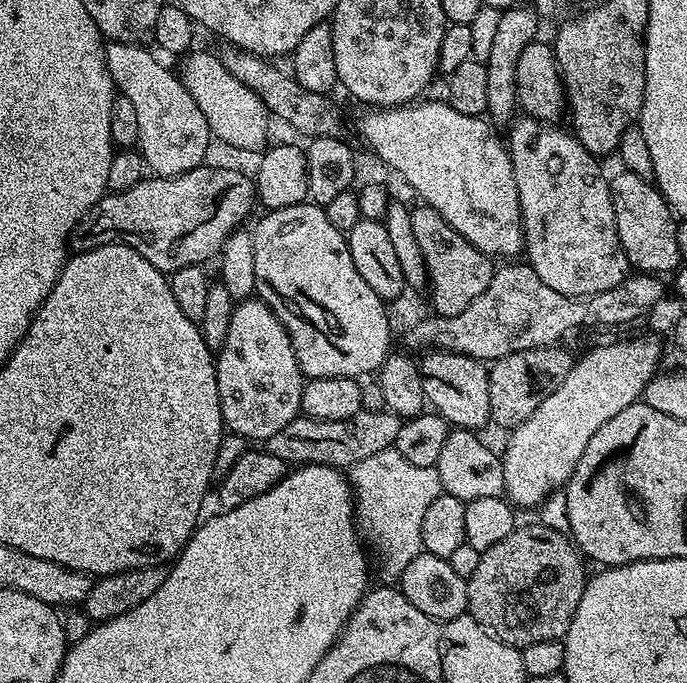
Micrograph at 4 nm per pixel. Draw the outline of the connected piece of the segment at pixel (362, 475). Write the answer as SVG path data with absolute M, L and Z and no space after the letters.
M393 446L378 450L378 454L370 454L370 458L362 458L362 462L347 469L346 475L352 486L356 526L363 543L374 557L375 571L376 568L380 571L380 576L384 579L381 581L399 581L406 566L423 551L423 515L426 514L427 507L443 493L437 470L435 467L420 467L408 463Z

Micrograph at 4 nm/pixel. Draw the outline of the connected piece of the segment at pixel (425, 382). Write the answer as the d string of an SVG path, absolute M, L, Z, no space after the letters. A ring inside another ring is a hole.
M428 350L419 357L424 399L449 425L479 430L492 419L490 414L489 365L466 354ZM433 404L433 405L432 405Z

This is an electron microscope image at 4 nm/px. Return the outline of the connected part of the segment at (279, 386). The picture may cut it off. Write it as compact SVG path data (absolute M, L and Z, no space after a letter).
M249 298L239 301L233 307L230 330L226 333L226 342L218 350L215 361L220 409L224 427L229 433L242 436L248 442L267 442L274 434L278 434L278 430L282 430L282 426L286 426L286 422L301 415L300 403L306 377L298 366L290 336L264 300Z

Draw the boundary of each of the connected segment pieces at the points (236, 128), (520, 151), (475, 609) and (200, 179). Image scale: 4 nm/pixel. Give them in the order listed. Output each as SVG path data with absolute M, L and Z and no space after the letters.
M189 51L183 57L185 60L182 79L186 90L190 90L194 102L198 102L198 110L206 114L208 129L217 141L221 140L232 148L241 148L244 152L259 153L269 143L270 113L262 98L254 90L250 90L250 87L242 86L242 82L238 82L238 78L230 74L230 70L222 66L219 55L212 53L211 56L208 52L196 51Z
M527 114L511 121L507 129L506 147L512 157L514 186L518 186L520 225L524 228L523 255L534 274L567 296L602 294L602 290L614 290L630 274L630 265L618 238L618 226L614 222L614 202L609 177L600 169L601 161L592 156L571 131L564 132L555 123L535 120Z
M539 522L521 523L510 534L506 534L502 542L490 546L490 550L480 554L478 567L468 579L467 615L473 616L483 628L502 642L521 650L543 640L563 641L574 618L574 610L578 610L578 602L582 602L586 583L583 563L585 561L581 553L565 533L550 530L550 526Z
M201 166L190 170L181 176L156 176L155 178L146 178L142 182L138 182L138 186L130 186L130 190L125 192L114 192L106 194L91 210L87 212L74 226L70 237L70 248L73 253L88 252L91 248L98 246L106 246L107 244L125 244L134 250L138 250L138 254L142 254L142 258L146 258L146 262L150 262L159 272L171 274L182 270L186 266L194 266L195 264L207 265L207 260L215 261L219 257L222 246L226 242L231 232L237 231L241 227L240 224L252 212L252 204L257 203L256 186L251 175L243 176L236 168L208 168L209 166Z

